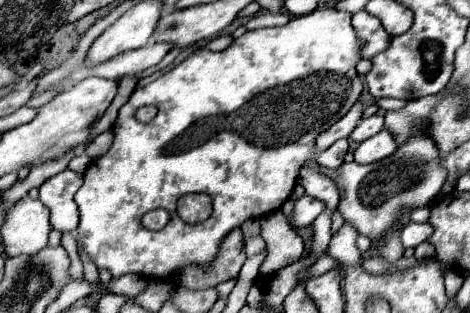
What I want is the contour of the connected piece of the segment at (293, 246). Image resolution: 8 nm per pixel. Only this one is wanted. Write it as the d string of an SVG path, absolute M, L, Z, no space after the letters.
M281 210L260 218L260 235L266 243L267 258L261 266L261 274L275 274L281 268L297 262L303 256L303 240L289 226Z

